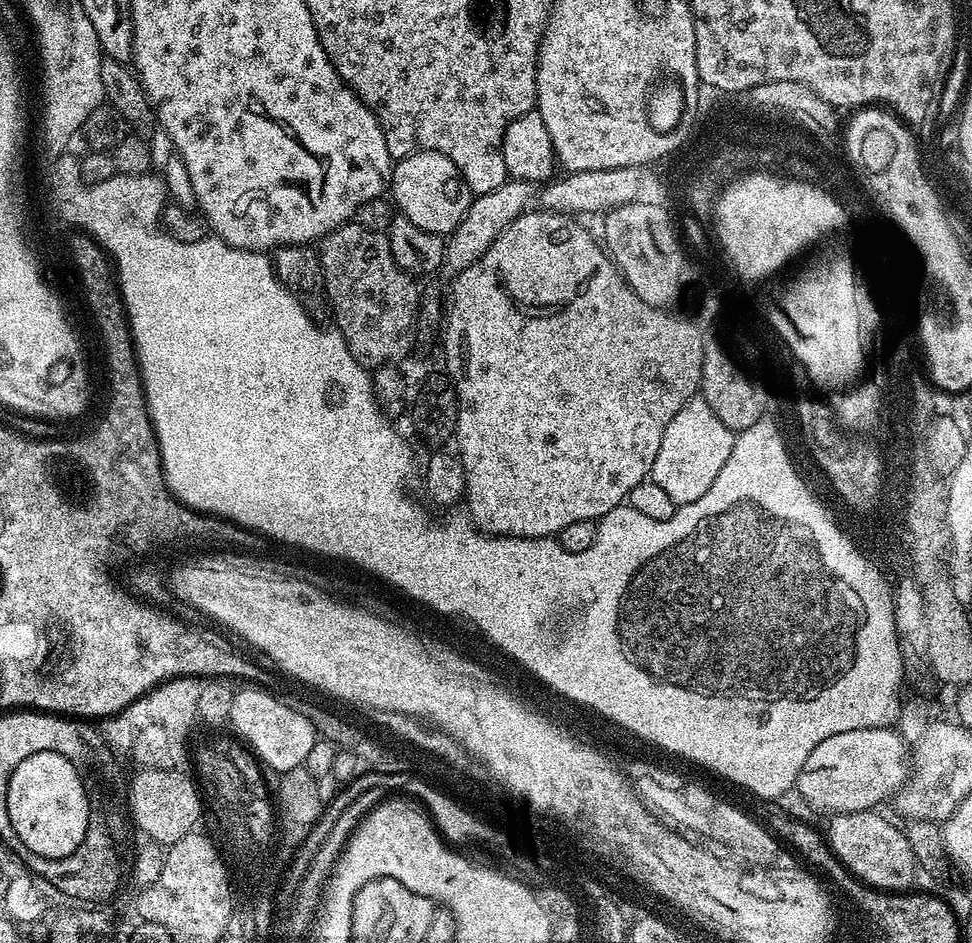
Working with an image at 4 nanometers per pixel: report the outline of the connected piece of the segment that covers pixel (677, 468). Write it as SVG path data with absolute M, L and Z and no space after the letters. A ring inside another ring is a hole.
M694 395L674 418L670 418L670 426L666 426L662 434L662 446L658 446L658 458L654 458L650 479L658 482L677 506L694 502L714 486L718 470L722 470L726 458L730 458L733 439L733 432L722 426L718 414L710 410L703 395Z

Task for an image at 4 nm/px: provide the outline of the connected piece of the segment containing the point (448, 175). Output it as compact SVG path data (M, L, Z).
M412 152L409 156L401 156L395 161L390 177L390 196L396 199L399 215L410 218L414 226L422 226L427 232L451 234L460 225L466 210L472 205L474 193L464 184L462 174L446 154L437 152Z

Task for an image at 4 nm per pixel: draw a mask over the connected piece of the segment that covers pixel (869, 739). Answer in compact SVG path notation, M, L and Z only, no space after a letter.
M895 727L887 728L863 728L862 730L846 730L842 734L834 734L826 738L810 754L803 771L796 779L795 791L812 808L827 814L839 814L842 812L866 812L875 809L876 804L883 800L891 801L910 779L910 773L914 768L914 760L910 755L910 744L896 733Z

